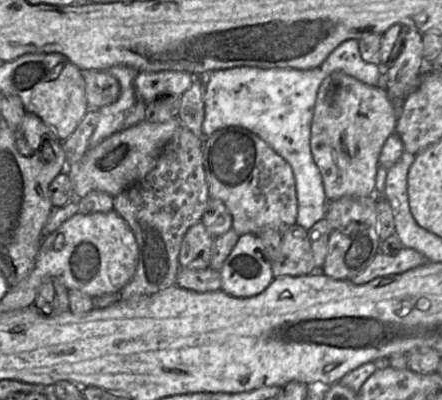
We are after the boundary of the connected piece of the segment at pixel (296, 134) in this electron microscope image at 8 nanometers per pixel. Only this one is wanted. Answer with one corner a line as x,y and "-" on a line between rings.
348,39
338,45
321,65
312,69
241,66
199,75
207,76
203,138
223,128
242,127
266,142
292,168
298,203
296,224
306,230
325,218
327,213
328,199
321,174
312,157
310,134
319,86
335,71
377,86
383,68
378,64
365,62
360,55
358,40

